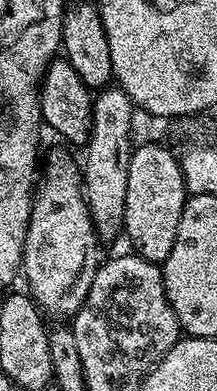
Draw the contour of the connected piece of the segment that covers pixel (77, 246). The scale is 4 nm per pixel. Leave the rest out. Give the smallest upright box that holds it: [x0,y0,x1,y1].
[22,150,102,320]

